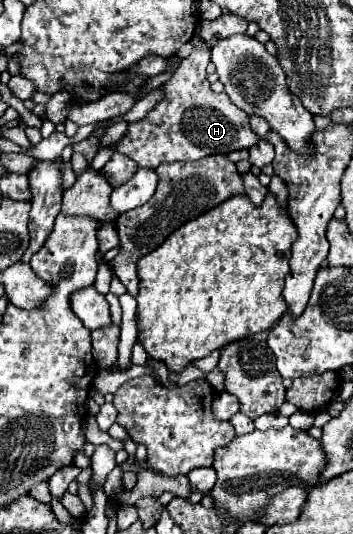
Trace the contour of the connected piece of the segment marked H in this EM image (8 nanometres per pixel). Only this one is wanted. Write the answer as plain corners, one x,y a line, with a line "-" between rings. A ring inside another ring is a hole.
196,34
192,40
192,54
180,62
176,72
160,88
164,98
138,122
128,124
126,134
116,144
116,150
132,158
142,168
156,168
174,160
200,160
212,154
228,154
232,150
250,148
258,138
250,126
250,116
232,104
226,92
216,94
210,88
204,66
210,62
210,50

